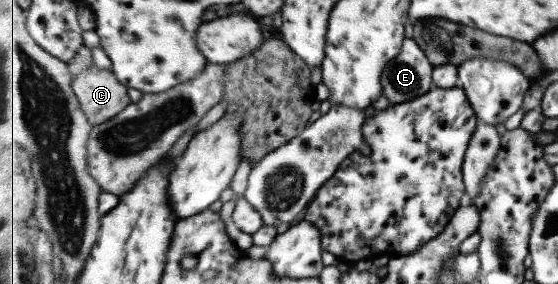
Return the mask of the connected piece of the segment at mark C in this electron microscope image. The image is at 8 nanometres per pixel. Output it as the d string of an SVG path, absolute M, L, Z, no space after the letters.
M95 65L74 77L73 90L94 126L116 117L132 104L128 86L118 81L115 72Z

